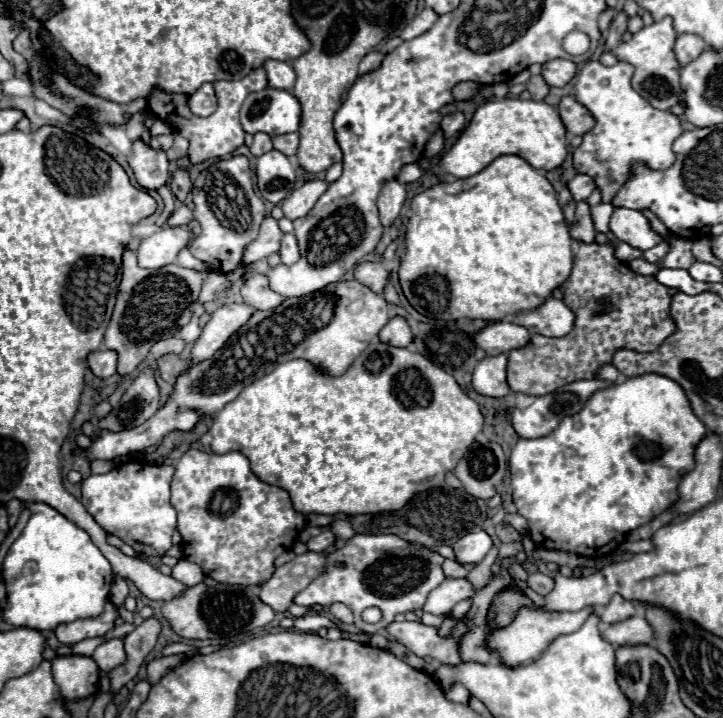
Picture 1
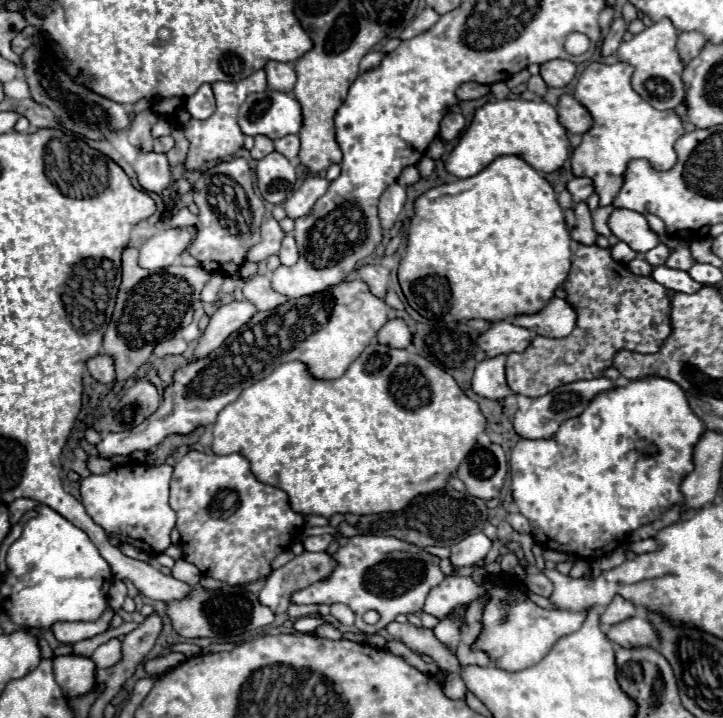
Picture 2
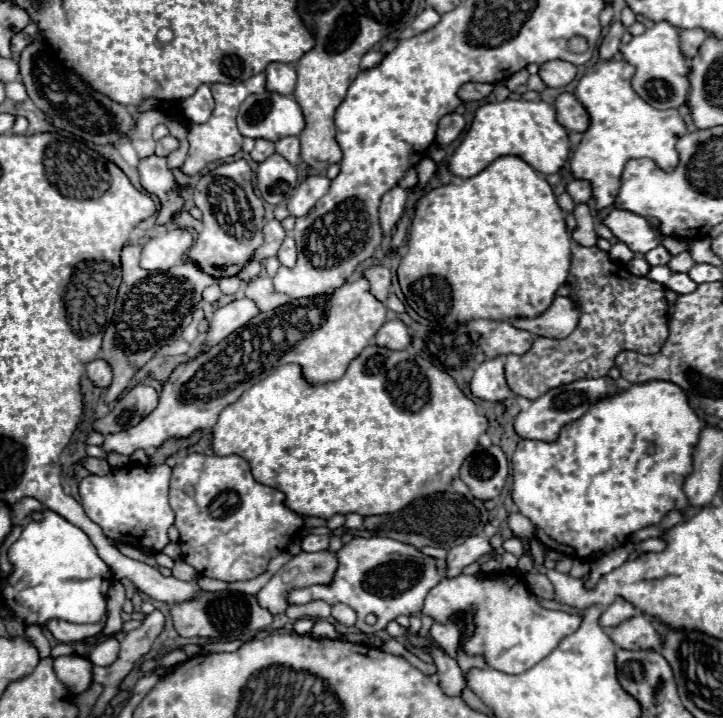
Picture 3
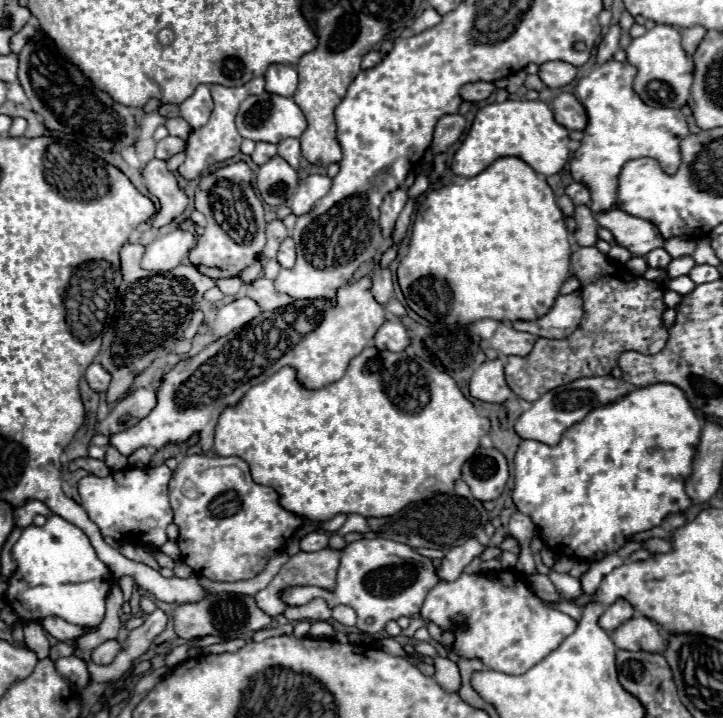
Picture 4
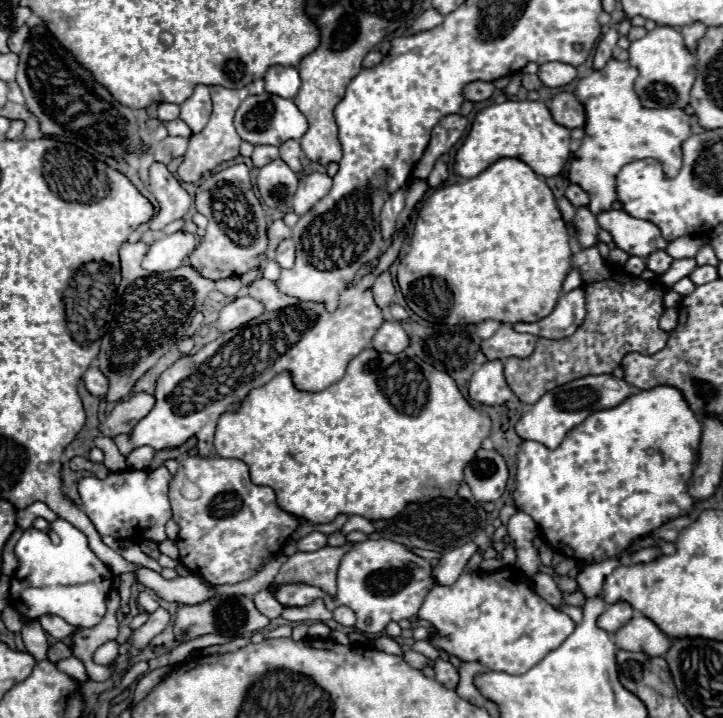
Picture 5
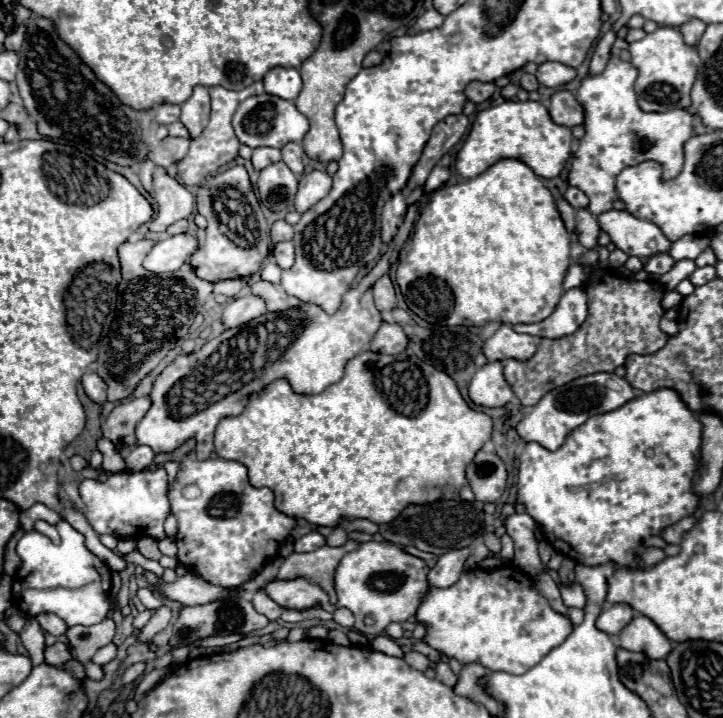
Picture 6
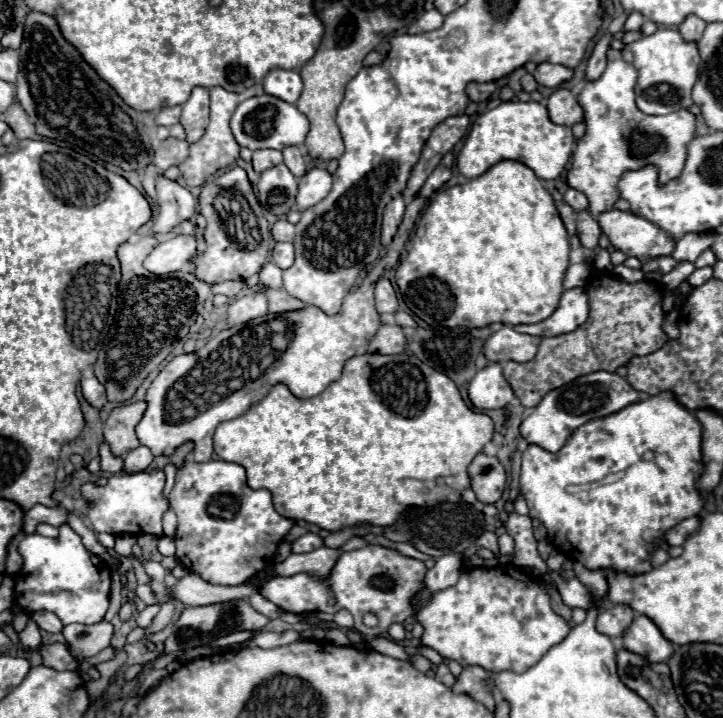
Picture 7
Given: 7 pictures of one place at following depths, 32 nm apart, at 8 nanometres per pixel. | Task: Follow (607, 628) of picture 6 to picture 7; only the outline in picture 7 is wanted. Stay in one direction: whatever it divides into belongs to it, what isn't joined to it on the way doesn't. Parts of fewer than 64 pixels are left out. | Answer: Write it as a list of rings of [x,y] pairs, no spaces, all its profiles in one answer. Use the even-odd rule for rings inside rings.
[[[612,604],[598,614],[596,630],[610,636],[610,638],[620,638],[628,630],[632,620],[634,620],[634,610],[632,608]]]

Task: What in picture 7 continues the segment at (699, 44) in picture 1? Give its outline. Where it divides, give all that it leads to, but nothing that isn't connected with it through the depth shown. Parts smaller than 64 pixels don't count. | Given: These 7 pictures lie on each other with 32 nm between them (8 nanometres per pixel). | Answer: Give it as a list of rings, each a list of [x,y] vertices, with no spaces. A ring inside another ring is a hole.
[[[690,14],[690,16],[678,26],[678,32],[684,36],[684,40],[694,40],[694,42],[698,42],[700,36],[702,36],[702,32],[704,32],[704,28],[706,28],[706,22],[700,20],[698,16],[692,16],[692,14]]]

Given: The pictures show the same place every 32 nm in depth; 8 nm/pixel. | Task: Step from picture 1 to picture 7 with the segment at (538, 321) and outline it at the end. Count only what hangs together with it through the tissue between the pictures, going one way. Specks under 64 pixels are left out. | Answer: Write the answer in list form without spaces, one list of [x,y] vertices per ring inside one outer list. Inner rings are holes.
[[[572,288],[562,294],[562,302],[554,314],[538,324],[520,324],[514,326],[516,332],[532,336],[558,336],[576,330],[588,318],[588,300],[582,288]]]

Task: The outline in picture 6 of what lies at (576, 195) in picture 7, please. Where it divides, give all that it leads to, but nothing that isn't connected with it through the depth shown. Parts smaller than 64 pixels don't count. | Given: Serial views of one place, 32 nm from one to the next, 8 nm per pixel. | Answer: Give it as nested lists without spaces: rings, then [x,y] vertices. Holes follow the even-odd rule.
[[[570,186],[570,188],[566,190],[564,198],[566,198],[566,202],[568,202],[572,208],[576,208],[576,210],[588,208],[588,198],[586,198],[586,194],[580,192],[578,188],[572,188],[572,186]]]

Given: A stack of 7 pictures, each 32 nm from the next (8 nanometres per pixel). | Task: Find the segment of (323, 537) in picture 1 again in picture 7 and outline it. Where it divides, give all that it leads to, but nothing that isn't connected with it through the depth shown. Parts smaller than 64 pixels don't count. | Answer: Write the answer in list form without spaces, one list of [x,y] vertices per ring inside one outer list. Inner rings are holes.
[[[304,534],[304,536],[300,536],[298,540],[294,540],[292,542],[292,552],[294,554],[304,554],[304,552],[312,552],[312,550],[316,550],[316,548],[320,548],[324,542],[322,542],[322,538],[318,536],[318,534]]]

